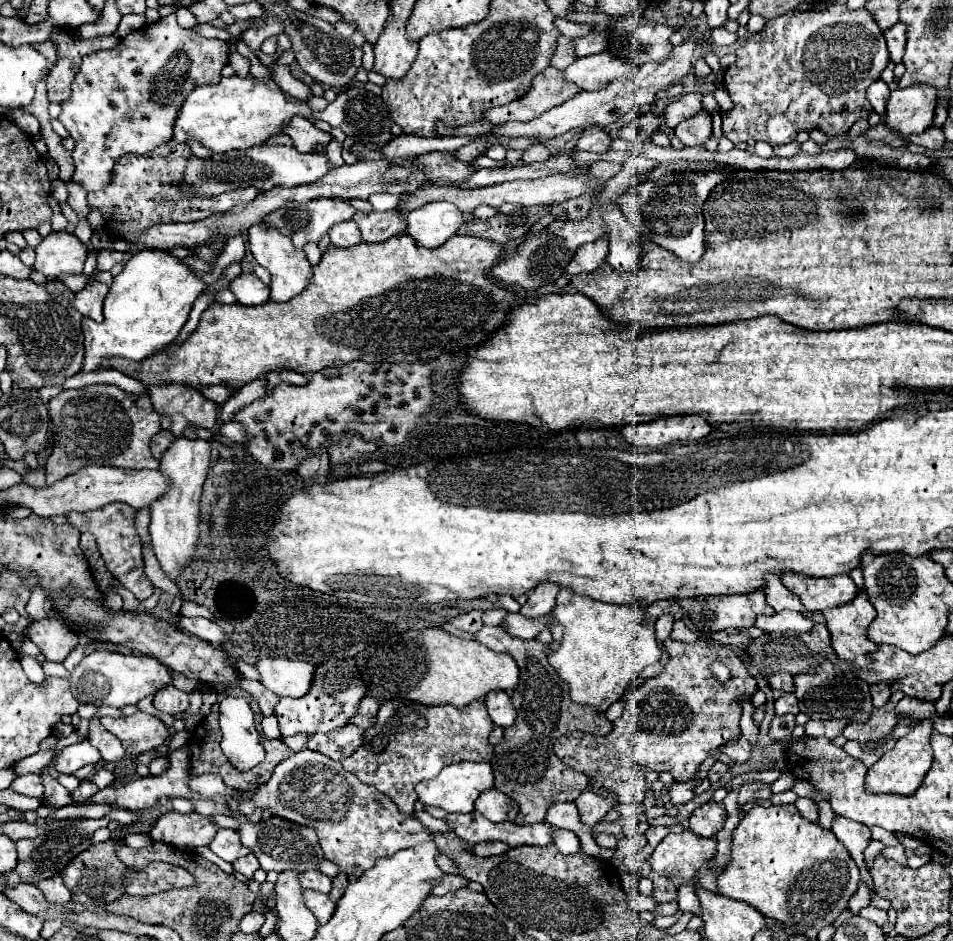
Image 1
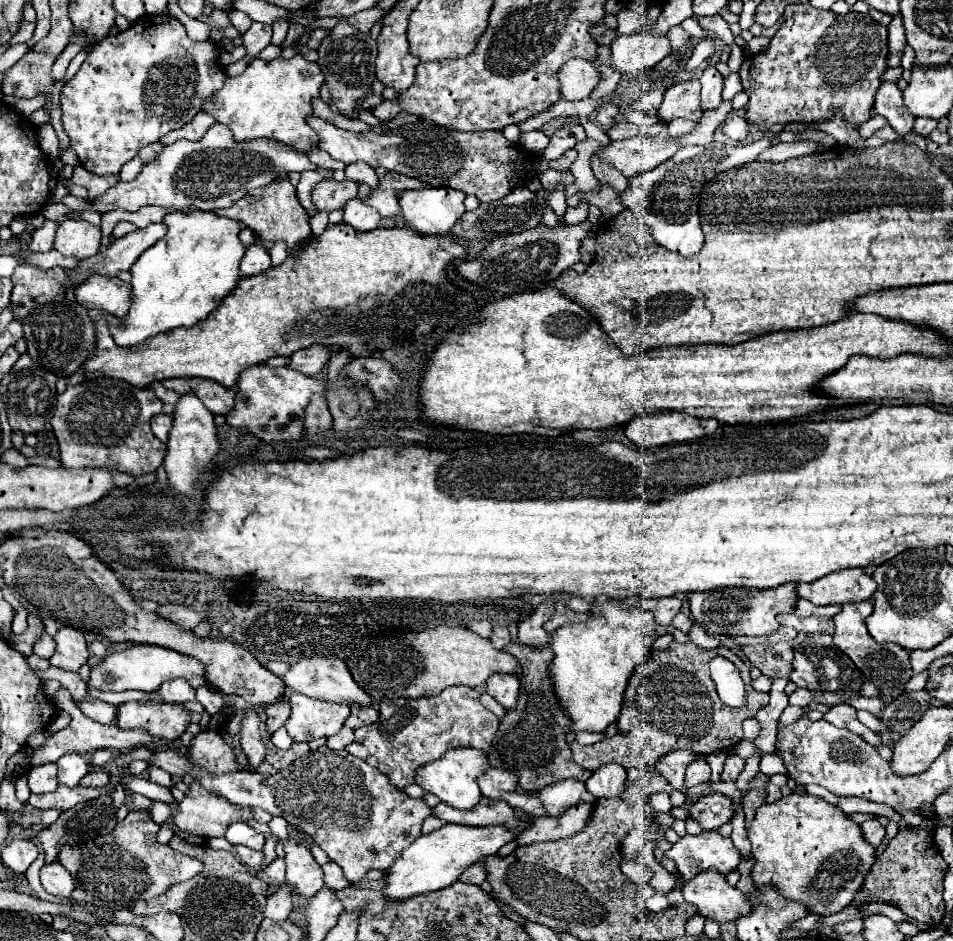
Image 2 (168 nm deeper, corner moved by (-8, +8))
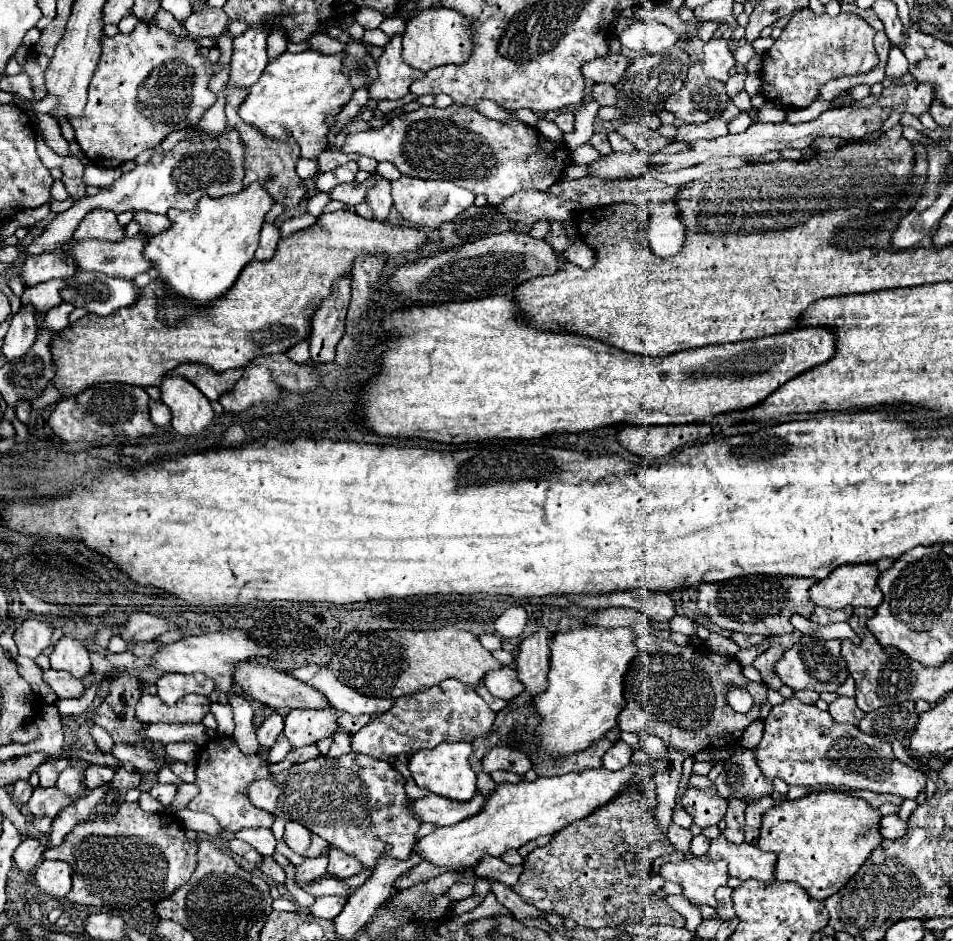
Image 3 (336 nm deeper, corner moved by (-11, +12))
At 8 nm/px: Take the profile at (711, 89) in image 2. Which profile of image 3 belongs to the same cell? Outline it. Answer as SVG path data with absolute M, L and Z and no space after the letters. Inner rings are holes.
M713 37L711 41L707 41L703 45L703 65L705 65L707 77L727 83L729 69L735 65L735 59L727 45L727 39Z

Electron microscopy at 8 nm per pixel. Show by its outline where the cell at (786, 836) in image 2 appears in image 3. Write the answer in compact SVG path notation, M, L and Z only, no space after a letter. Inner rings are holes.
M835 791L813 793L803 799L775 803L763 817L759 847L777 853L775 877L779 881L795 881L813 899L825 901L829 895L837 893L847 883L847 879L851 879L859 871L859 867L869 859L871 851L883 841L879 833L879 821L881 821L879 809L873 809L867 801L855 795L835 793Z

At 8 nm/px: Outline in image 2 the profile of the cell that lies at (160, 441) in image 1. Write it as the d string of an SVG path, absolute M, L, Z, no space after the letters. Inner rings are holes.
M160 413L160 415L156 415L156 417L152 419L152 433L154 433L162 443L166 443L170 429L172 429L172 415Z

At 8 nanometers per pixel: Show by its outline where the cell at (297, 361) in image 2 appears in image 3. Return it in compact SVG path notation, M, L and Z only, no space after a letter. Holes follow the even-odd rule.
M341 277L333 293L321 301L317 313L313 315L313 333L311 333L311 359L313 361L333 361L335 347L345 333L345 315L351 299L351 277Z

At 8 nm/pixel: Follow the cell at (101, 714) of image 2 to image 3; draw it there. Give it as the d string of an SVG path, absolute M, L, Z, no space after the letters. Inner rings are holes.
M47 669L47 671L43 671L43 681L45 681L45 683L57 693L57 697L61 697L61 699L81 697L83 691L85 691L81 679L71 677L67 671Z

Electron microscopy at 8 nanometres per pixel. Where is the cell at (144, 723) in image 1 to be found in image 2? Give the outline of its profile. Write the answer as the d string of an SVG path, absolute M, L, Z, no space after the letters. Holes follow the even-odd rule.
M130 701L118 705L116 725L120 729L146 729L156 739L178 739L190 723L190 713L176 703Z

